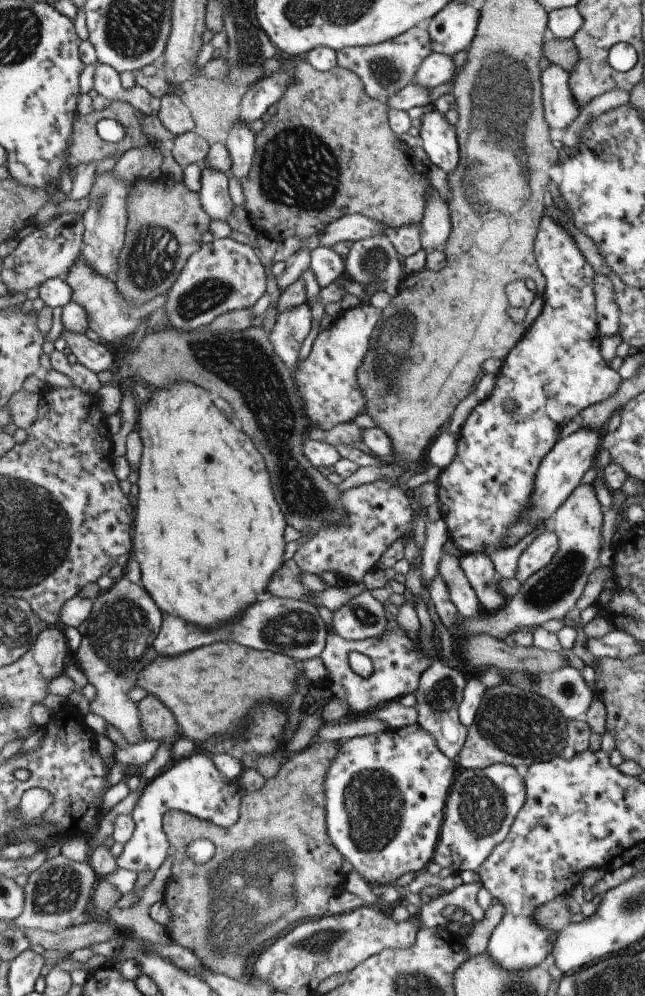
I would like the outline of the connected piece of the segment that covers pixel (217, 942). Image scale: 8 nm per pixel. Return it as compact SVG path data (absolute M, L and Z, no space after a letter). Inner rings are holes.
M316 741L297 754L291 754L278 774L265 779L264 786L257 792L242 792L238 820L229 828L213 826L177 810L165 814L164 830L173 856L172 873L165 884L163 897L172 916L166 933L175 945L191 950L211 972L231 979L249 977L253 952L257 952L257 948L273 944L277 937L305 920L326 916L326 902L344 890L345 875L340 870L343 858L326 834L323 790L325 772L339 745L339 741ZM197 838L209 840L214 845L214 856L203 864L193 864L185 852L190 840Z

